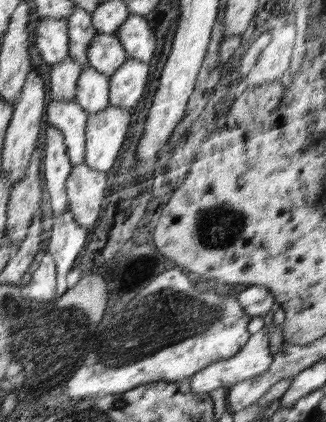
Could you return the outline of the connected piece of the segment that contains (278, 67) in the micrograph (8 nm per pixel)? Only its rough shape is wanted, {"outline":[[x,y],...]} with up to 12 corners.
{"outline":[[296,27],[275,30],[244,77],[248,89],[281,80],[293,57]]}

